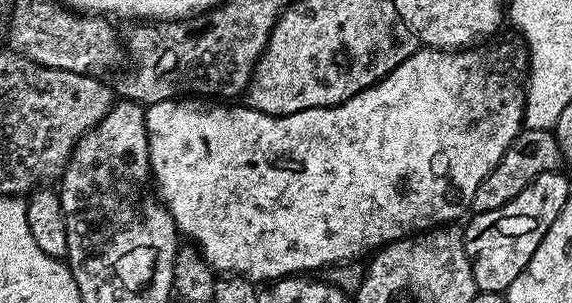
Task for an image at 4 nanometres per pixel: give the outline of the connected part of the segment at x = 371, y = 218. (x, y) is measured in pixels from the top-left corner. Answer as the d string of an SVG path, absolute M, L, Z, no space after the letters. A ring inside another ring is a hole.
M521 42L498 43L495 47L482 46L486 45L474 45L469 49L458 49L453 51L441 51L438 47L423 46L421 49L414 51L412 57L408 57L408 61L396 65L396 69L392 69L392 73L388 73L380 82L372 84L372 86L368 89L364 89L360 93L356 93L356 97L352 97L343 103L337 103L335 107L313 107L312 109L304 109L300 113L292 113L291 115L269 115L268 113L260 113L257 109L249 105L241 105L242 107L219 105L217 102L207 101L202 97L190 97L185 101L169 99L168 101L149 104L149 106L145 108L145 113L146 133L150 137L150 174L152 176L153 186L158 186L159 193L157 192L157 194L160 196L161 202L165 203L166 208L172 213L174 224L178 227L179 232L181 232L185 238L187 235L188 238L195 239L195 241L190 241L193 241L196 244L197 250L202 254L215 272L225 273L230 277L249 279L258 285L269 284L275 279L298 277L303 273L318 273L314 271L320 270L321 267L330 269L335 265L357 260L359 258L357 255L362 255L365 251L370 251L369 253L377 252L383 245L394 243L398 239L405 239L407 235L429 231L439 225L453 224L455 221L458 221L454 219L458 219L462 214L467 214L467 212L470 211L470 202L472 201L472 197L476 197L476 189L480 185L480 181L484 181L484 177L488 177L488 173L492 173L492 169L496 169L500 157L504 157L504 153L510 148L512 141L524 130L524 109L526 108L526 84L524 82L524 76L528 71L528 56L526 54L525 46L523 46Z

